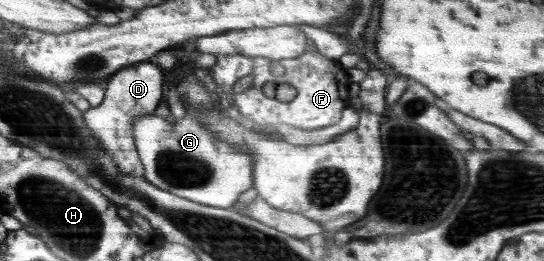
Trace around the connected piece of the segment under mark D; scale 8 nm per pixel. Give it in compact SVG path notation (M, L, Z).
M149 62L121 69L109 77L104 84L105 93L101 104L97 108L90 107L83 113L87 127L91 128L93 135L96 136L104 150L112 155L120 172L127 176L144 177L144 163L141 162L139 150L136 147L133 127L135 127L136 118L140 118L145 112L153 112L157 104L161 102L163 98L161 78L163 78L161 68Z

